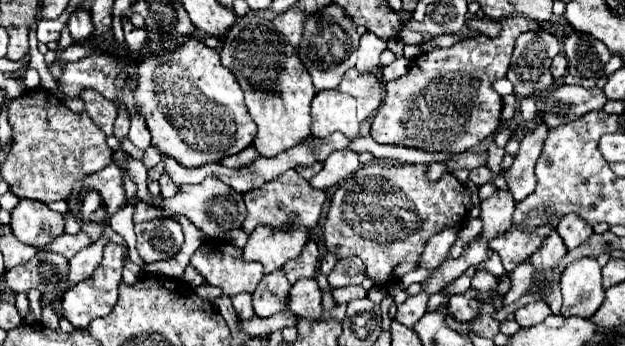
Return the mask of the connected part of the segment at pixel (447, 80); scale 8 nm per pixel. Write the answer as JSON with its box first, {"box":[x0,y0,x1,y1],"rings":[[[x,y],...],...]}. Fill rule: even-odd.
{"box":[372,16,542,152],"rings":[[[510,16],[500,20],[500,34],[490,38],[484,34],[464,38],[450,48],[436,48],[420,54],[410,62],[408,72],[402,78],[390,80],[386,86],[384,104],[378,108],[378,114],[372,122],[372,138],[380,144],[398,144],[408,148],[420,148],[428,152],[466,152],[472,146],[480,144],[484,138],[492,136],[500,126],[502,114],[502,98],[492,90],[492,82],[496,78],[506,76],[506,68],[510,66],[510,52],[514,50],[514,40],[522,32],[540,32],[542,24],[534,20],[526,20],[524,16]]]}

